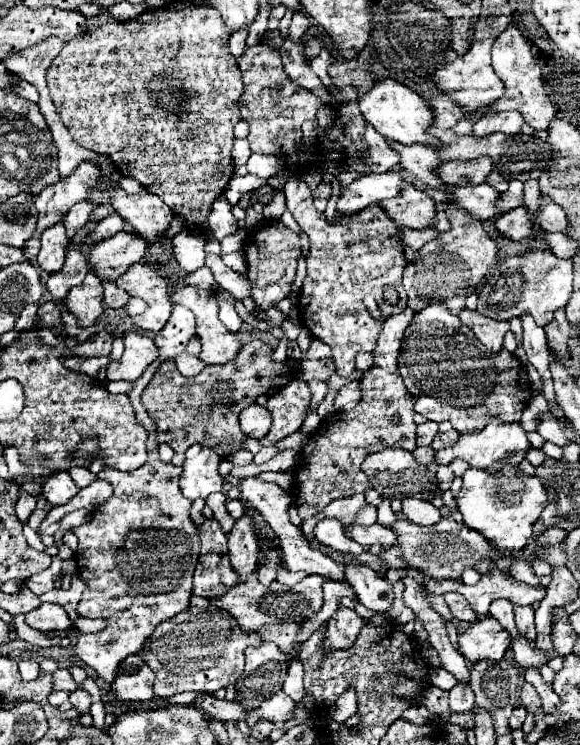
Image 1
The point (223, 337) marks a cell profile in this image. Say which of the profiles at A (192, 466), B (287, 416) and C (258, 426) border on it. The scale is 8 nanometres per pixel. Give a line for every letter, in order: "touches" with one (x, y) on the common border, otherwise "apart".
A: apart
B: apart
C: apart

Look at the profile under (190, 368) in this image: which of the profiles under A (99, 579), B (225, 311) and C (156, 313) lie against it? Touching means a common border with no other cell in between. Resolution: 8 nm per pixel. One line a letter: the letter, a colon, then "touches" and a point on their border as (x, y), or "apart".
A: touches (185, 348)
B: apart
C: apart

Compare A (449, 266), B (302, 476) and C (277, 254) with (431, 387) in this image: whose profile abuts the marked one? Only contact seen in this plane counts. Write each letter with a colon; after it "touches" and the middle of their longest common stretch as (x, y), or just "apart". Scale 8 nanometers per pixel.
A: touches (439, 301)
B: touches (408, 391)
C: apart

